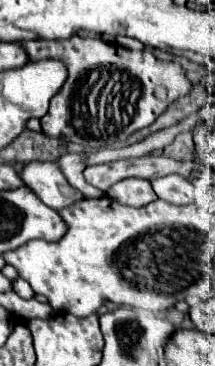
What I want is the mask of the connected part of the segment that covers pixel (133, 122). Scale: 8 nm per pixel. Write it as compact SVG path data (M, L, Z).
M72 37L68 41L34 39L22 45L28 49L30 61L62 57L68 65L64 89L50 101L46 117L40 119L42 133L92 151L124 143L134 131L154 123L182 91L188 93L188 89L192 89L180 65L160 61L148 49L130 51L116 43L102 43L96 37Z

